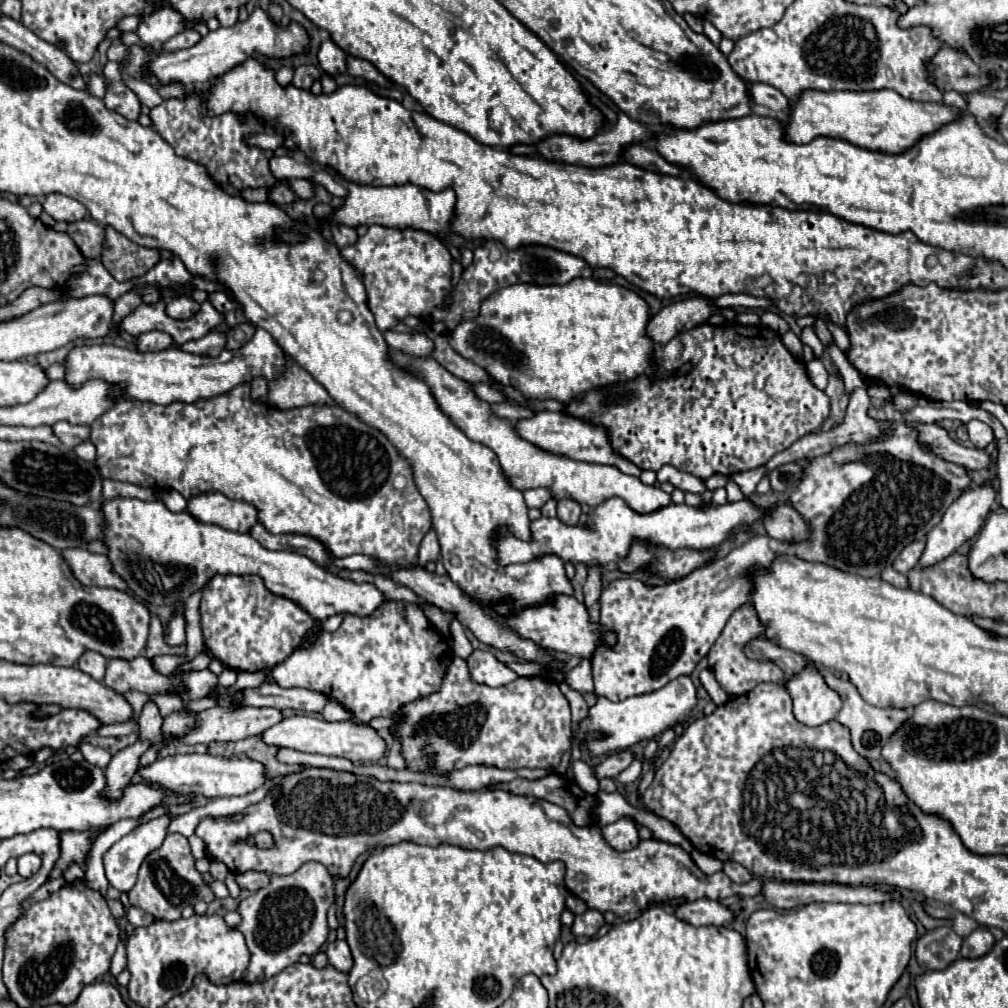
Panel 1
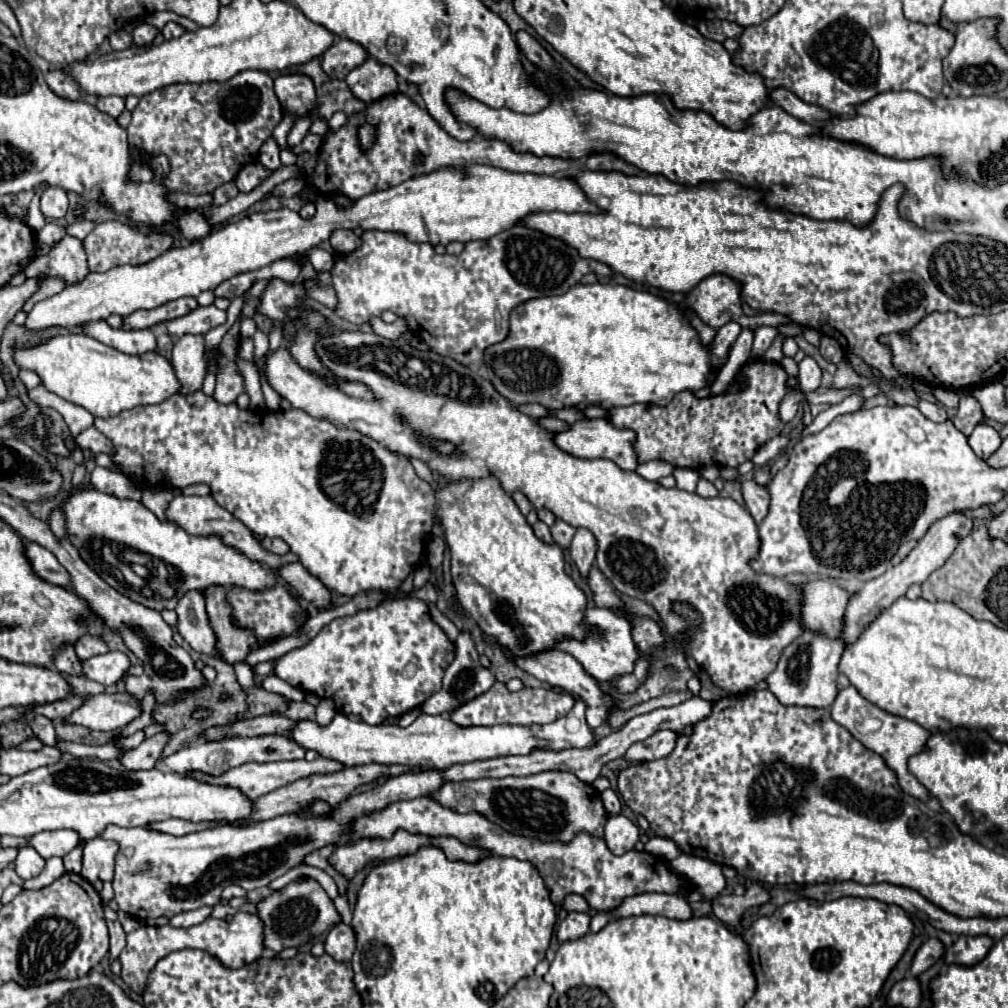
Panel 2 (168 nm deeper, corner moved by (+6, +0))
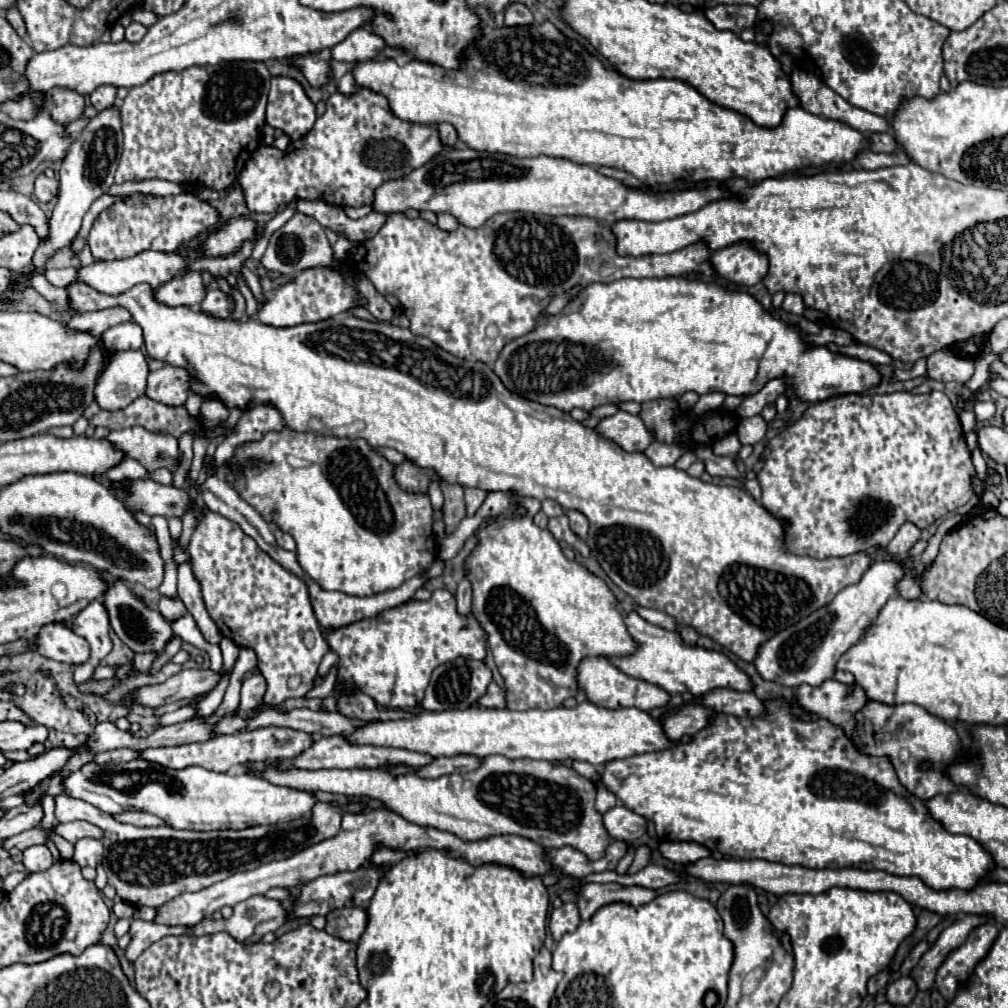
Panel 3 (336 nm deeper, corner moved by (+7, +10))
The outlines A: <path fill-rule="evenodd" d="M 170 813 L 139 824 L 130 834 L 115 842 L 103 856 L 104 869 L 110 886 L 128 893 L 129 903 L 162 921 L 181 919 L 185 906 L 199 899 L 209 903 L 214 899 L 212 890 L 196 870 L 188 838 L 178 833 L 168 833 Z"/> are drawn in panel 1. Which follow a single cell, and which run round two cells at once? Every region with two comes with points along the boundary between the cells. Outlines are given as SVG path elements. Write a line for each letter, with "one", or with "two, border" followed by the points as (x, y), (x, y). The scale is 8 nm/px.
A: two, border (167, 832), (162, 843), (141, 864), (137, 872), (137, 881), (127, 892)

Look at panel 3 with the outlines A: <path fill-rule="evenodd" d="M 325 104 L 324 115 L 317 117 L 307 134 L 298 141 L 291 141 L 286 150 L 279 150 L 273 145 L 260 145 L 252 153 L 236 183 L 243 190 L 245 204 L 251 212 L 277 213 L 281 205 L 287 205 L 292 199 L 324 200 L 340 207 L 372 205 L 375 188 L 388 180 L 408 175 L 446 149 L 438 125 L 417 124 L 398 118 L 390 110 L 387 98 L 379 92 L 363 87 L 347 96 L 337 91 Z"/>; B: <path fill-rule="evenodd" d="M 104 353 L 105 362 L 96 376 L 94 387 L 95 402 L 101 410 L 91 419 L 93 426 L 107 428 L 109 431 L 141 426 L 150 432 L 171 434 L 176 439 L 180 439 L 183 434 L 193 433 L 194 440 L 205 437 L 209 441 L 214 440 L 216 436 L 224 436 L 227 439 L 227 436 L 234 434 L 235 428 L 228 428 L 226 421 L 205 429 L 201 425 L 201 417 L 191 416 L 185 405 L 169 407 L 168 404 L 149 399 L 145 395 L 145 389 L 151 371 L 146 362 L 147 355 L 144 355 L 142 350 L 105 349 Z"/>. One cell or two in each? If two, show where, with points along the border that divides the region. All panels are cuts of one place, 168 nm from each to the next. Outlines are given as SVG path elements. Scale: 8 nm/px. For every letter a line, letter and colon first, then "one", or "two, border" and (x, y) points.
A: one
B: two, border (144, 395), (139, 395), (119, 409), (101, 409)

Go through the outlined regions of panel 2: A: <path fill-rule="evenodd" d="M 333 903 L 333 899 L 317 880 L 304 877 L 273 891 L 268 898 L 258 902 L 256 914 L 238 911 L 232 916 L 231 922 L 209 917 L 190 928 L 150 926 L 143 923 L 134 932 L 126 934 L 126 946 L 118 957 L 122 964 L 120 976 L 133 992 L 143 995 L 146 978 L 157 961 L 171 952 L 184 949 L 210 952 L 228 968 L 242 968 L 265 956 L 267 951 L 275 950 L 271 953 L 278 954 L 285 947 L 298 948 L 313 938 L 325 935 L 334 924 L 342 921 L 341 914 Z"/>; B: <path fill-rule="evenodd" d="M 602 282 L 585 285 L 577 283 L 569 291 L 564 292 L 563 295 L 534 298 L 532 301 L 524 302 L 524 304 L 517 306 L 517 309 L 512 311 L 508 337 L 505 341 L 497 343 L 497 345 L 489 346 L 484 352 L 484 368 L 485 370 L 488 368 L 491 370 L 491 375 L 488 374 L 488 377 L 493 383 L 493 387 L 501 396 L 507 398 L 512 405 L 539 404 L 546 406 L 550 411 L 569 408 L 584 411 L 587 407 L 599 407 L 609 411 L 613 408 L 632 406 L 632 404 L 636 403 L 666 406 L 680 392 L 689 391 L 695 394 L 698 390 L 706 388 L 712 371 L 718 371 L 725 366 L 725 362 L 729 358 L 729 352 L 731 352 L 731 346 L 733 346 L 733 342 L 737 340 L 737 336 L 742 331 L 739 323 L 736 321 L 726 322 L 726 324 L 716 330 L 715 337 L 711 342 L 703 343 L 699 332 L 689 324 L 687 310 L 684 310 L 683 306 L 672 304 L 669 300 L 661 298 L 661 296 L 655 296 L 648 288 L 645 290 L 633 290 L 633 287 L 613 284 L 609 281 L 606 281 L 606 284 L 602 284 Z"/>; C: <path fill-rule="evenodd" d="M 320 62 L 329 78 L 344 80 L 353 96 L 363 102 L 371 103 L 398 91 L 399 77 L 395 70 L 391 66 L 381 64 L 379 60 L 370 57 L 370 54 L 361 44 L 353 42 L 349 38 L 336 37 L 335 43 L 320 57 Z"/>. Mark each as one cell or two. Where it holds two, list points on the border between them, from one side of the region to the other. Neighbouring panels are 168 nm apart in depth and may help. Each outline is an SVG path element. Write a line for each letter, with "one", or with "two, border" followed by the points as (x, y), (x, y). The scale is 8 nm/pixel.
A: two, border (256, 912), (262, 921), (263, 942), (267, 950)
B: one
C: two, border (370, 57), (367, 57), (357, 65), (344, 79)

